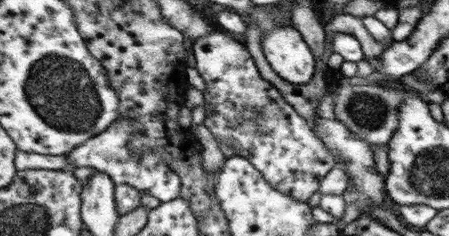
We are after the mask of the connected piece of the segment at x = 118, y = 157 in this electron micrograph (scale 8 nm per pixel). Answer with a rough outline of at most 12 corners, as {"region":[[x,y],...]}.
{"region":[[119,117],[67,153],[161,202],[180,197],[181,178],[160,152],[131,154],[137,124]]}

